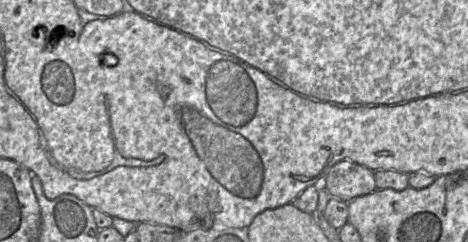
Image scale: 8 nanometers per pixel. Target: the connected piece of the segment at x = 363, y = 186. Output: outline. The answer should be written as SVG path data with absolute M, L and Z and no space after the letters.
M343 160L331 167L322 184L331 198L348 203L377 189L374 174L360 164Z

